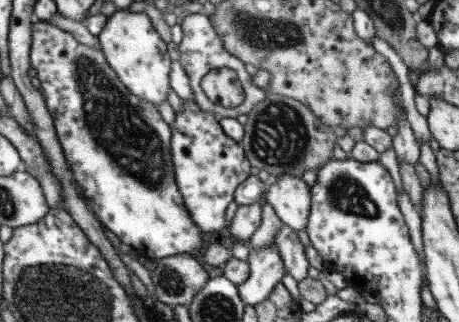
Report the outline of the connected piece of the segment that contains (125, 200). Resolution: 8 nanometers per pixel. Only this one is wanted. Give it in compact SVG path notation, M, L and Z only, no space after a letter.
M34 20L29 48L29 67L36 69L41 96L64 159L70 164L71 175L82 189L85 203L90 205L101 225L111 231L120 244L129 245L144 258L159 260L200 249L203 232L193 224L176 187L169 150L170 129L162 121L157 107L140 101L124 87L107 64L99 45L97 48L84 46L50 22Z

